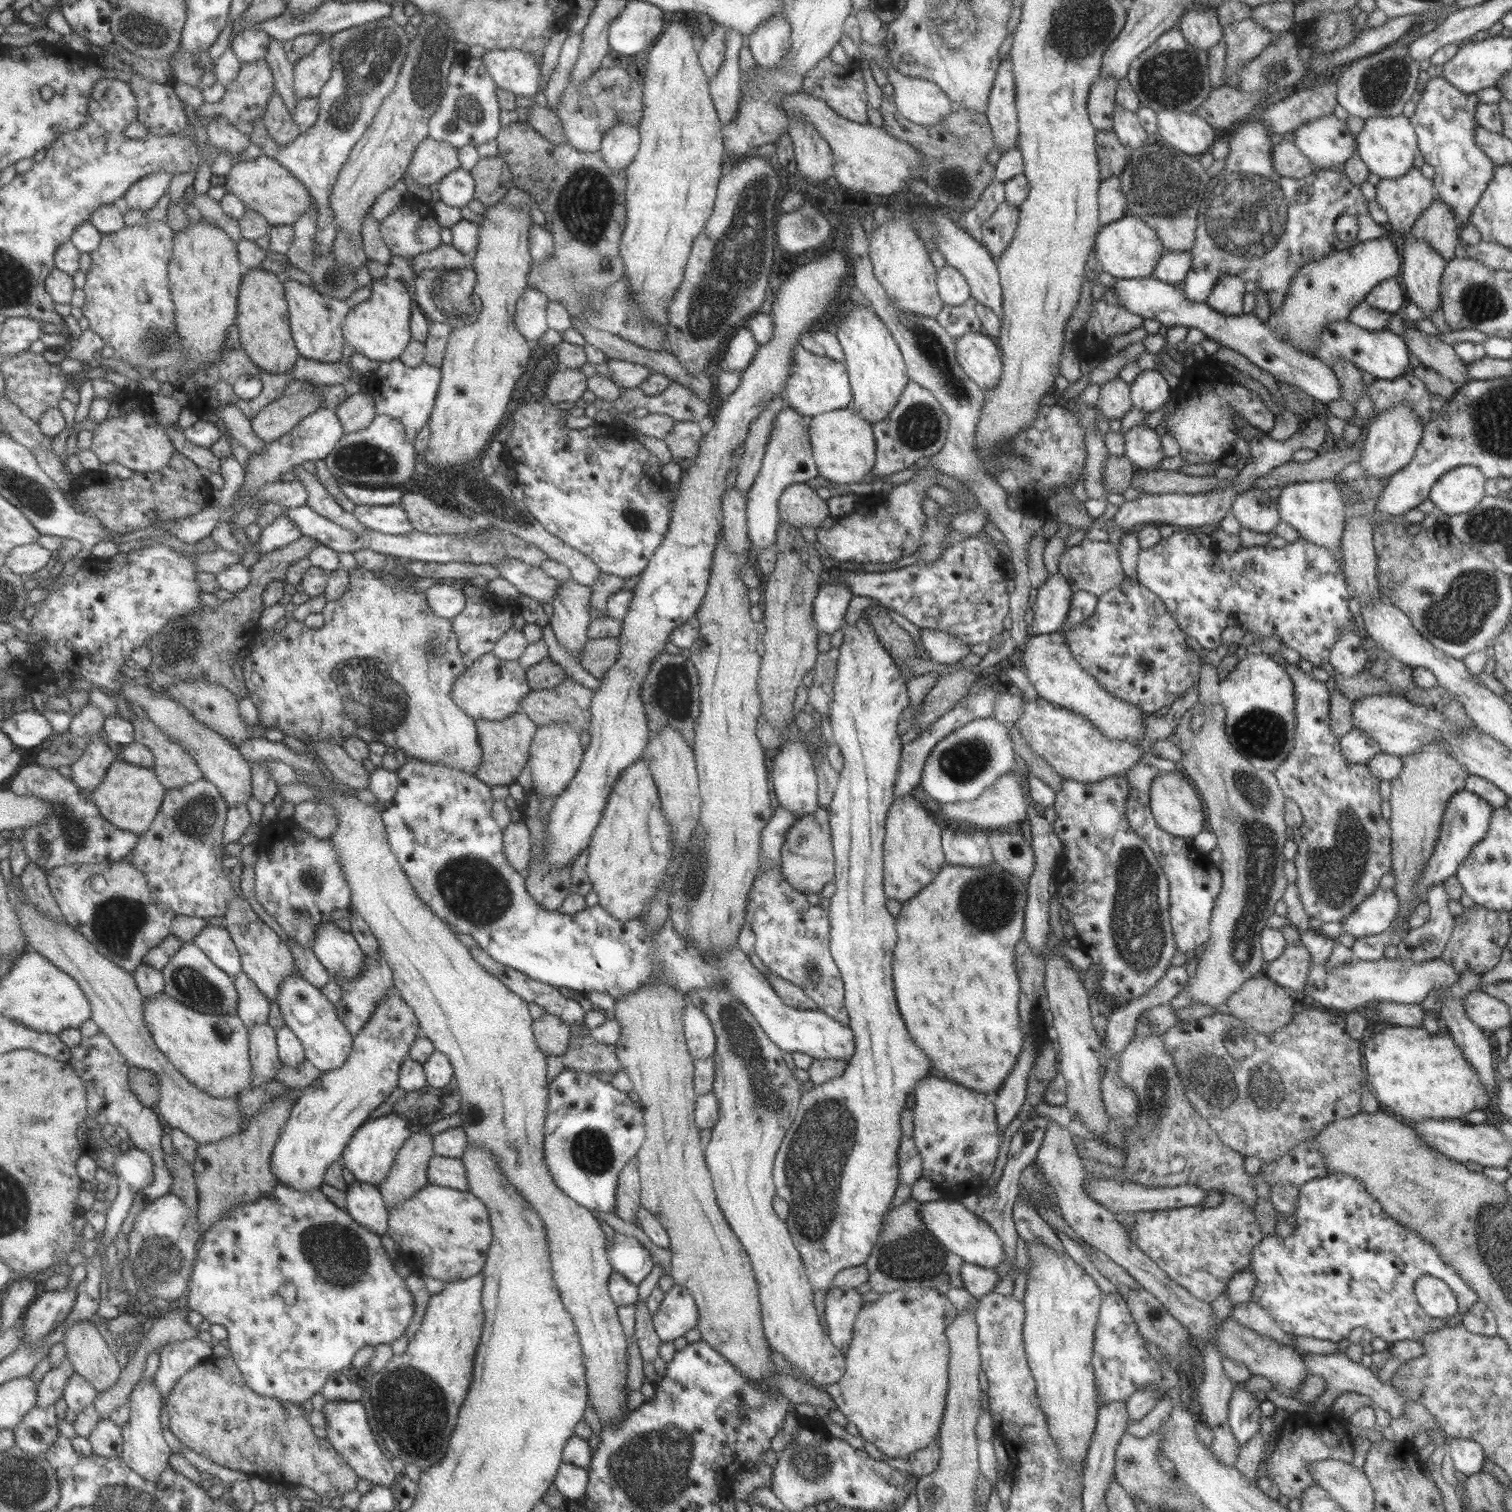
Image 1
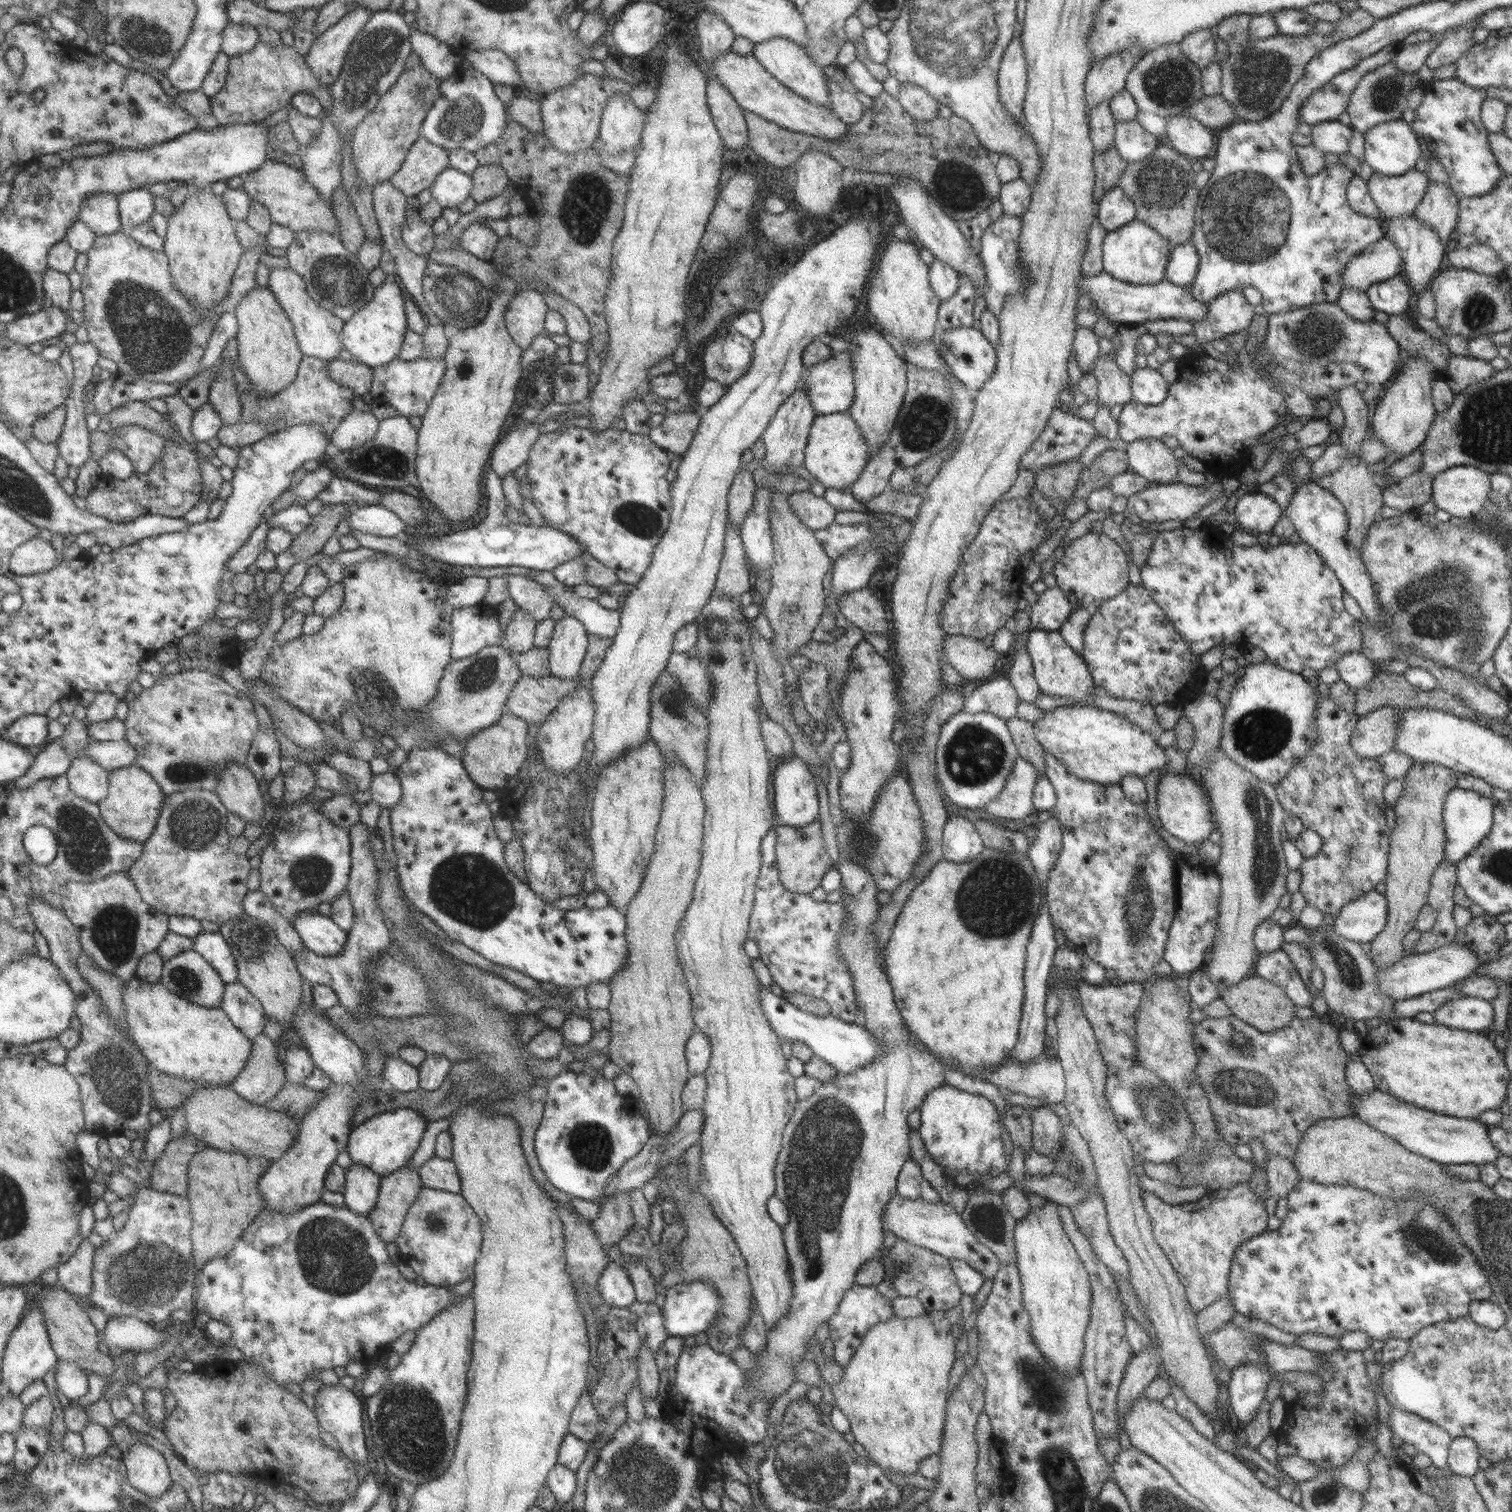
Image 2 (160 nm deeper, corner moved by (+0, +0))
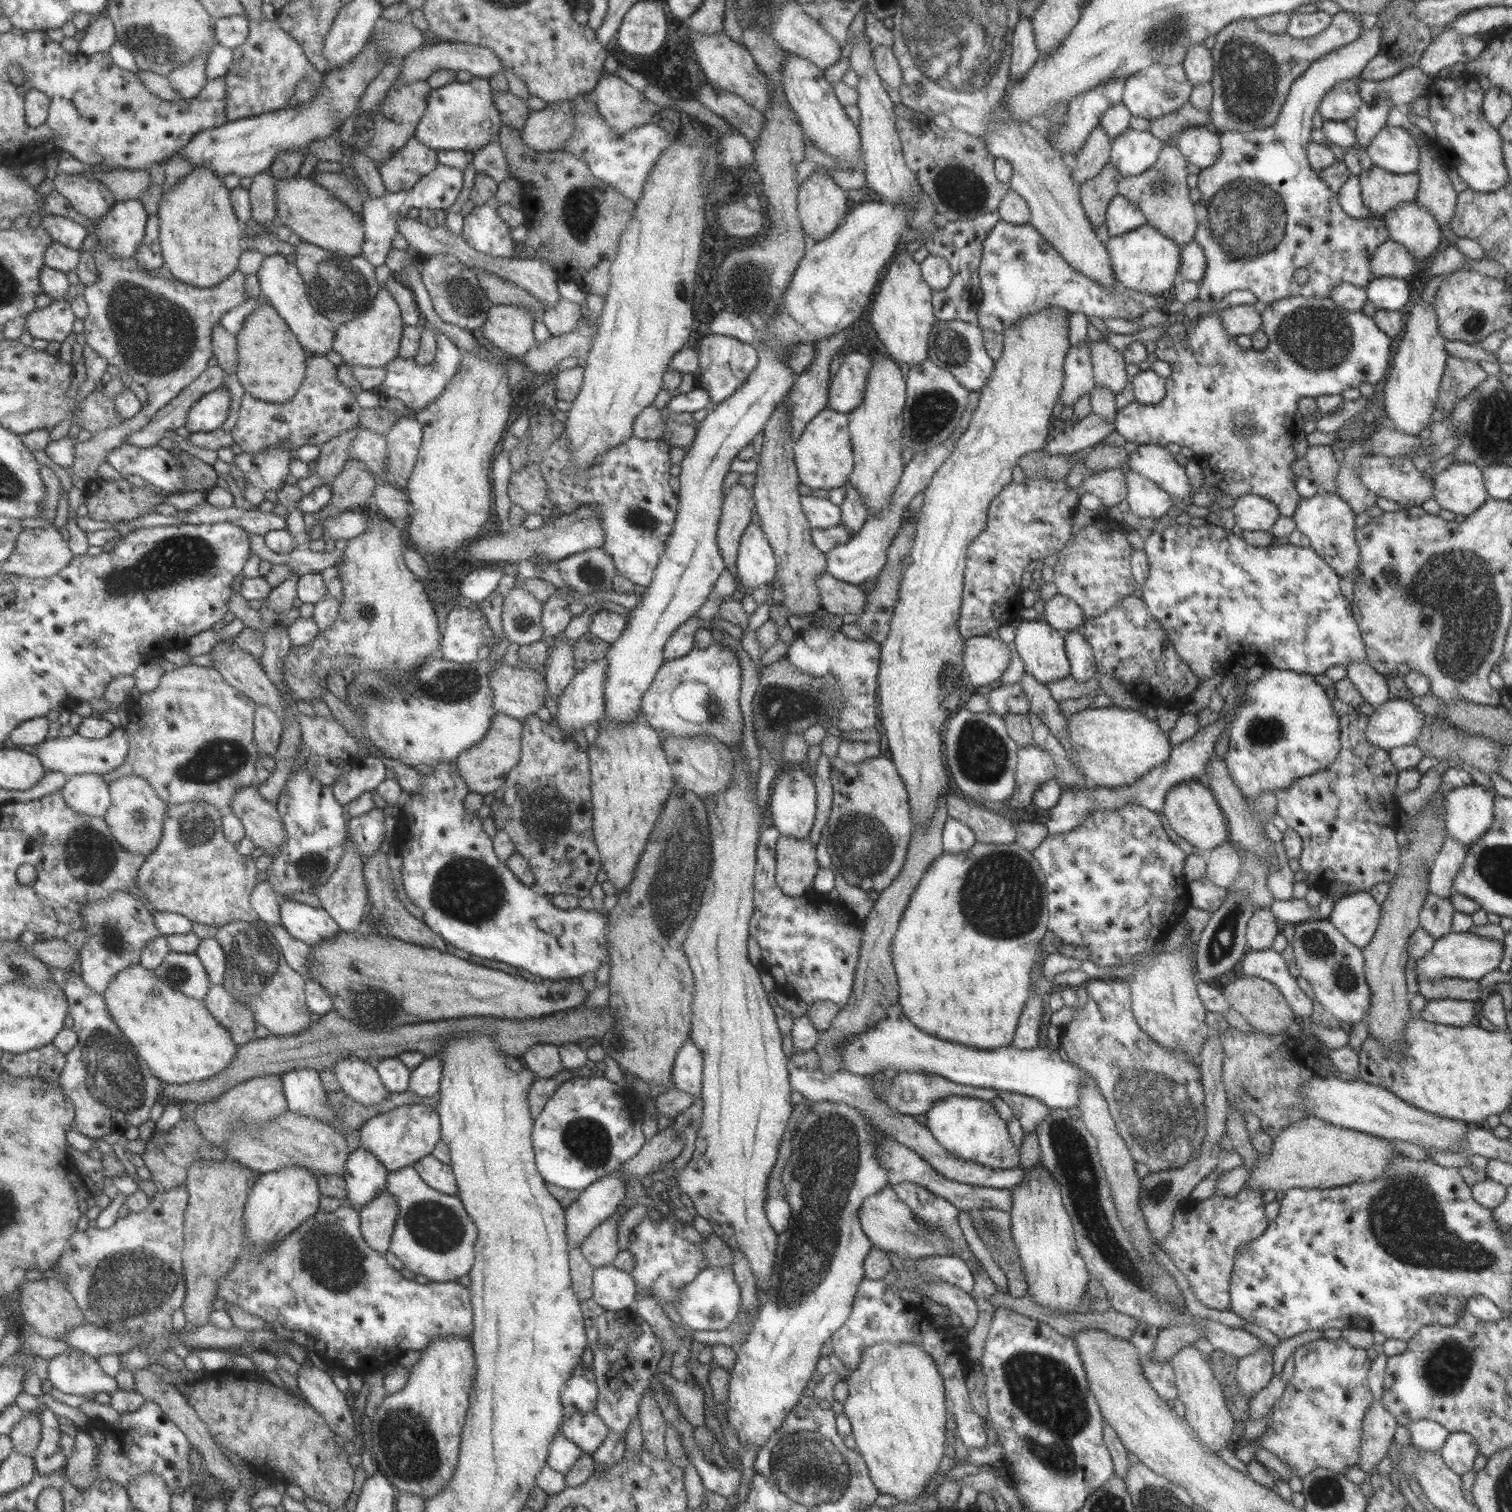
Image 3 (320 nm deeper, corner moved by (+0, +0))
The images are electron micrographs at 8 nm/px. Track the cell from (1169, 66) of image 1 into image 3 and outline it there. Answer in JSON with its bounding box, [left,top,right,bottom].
[1122,64,1191,119]

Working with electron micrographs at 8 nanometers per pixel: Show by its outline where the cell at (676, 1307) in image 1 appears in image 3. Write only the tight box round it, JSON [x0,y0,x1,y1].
[675,1267,740,1330]

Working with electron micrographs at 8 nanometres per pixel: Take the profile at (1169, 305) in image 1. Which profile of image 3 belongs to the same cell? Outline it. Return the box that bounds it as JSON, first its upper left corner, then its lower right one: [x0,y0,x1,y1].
[976,220,1171,334]

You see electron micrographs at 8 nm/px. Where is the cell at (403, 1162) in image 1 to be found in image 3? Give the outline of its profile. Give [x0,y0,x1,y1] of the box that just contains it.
[357,1191,397,1255]

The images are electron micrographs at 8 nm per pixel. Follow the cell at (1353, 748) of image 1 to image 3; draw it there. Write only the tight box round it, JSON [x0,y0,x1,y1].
[1365,699,1427,752]

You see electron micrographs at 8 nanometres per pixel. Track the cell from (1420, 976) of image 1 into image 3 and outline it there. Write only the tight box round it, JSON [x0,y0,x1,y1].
[1415,932,1503,980]

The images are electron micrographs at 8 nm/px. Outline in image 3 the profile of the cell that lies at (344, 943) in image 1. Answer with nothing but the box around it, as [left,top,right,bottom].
[279,899,340,946]

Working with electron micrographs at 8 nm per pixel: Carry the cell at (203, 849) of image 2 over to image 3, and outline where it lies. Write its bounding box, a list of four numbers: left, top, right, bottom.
[137,800,258,928]

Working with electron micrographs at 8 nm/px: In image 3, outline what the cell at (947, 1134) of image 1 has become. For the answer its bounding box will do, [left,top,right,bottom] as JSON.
[925,1096,1019,1169]

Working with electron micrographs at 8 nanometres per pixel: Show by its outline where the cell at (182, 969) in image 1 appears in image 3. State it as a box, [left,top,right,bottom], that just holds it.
[152,951,211,1000]

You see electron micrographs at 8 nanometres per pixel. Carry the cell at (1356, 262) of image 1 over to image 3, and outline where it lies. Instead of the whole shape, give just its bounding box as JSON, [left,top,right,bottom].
[1369,238,1420,280]

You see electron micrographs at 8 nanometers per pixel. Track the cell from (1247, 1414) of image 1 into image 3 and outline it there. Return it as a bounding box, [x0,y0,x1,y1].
[1235,1347,1272,1397]

